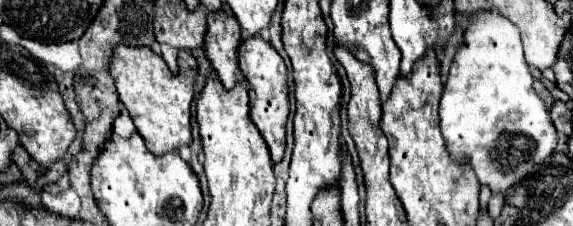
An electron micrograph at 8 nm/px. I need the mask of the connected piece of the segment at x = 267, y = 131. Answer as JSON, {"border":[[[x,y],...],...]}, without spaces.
{"border":[[[253,35],[241,41],[239,45],[239,69],[249,81],[251,95],[251,119],[261,131],[269,151],[271,161],[279,163],[285,153],[285,123],[289,115],[289,99],[287,99],[287,69],[281,55],[267,43],[261,35]]]}

